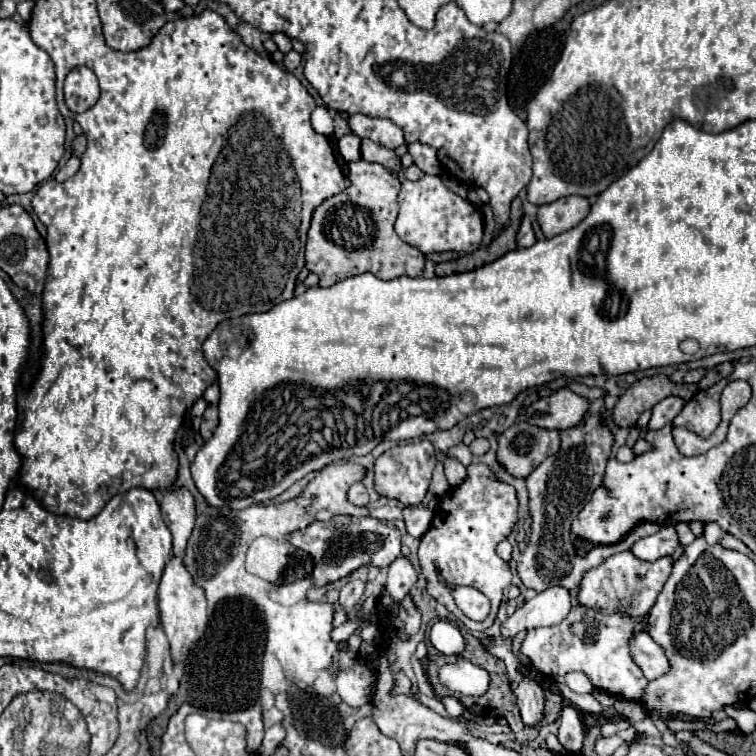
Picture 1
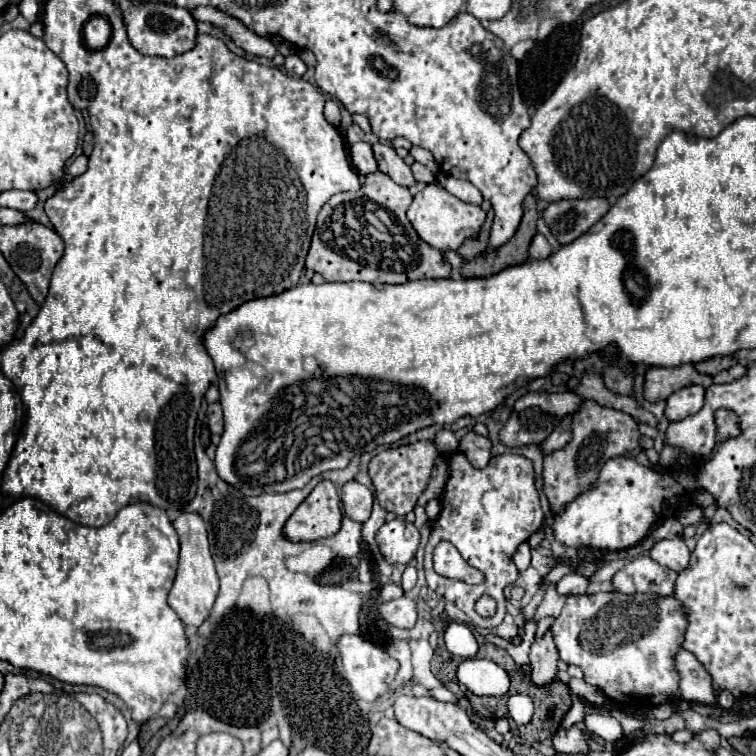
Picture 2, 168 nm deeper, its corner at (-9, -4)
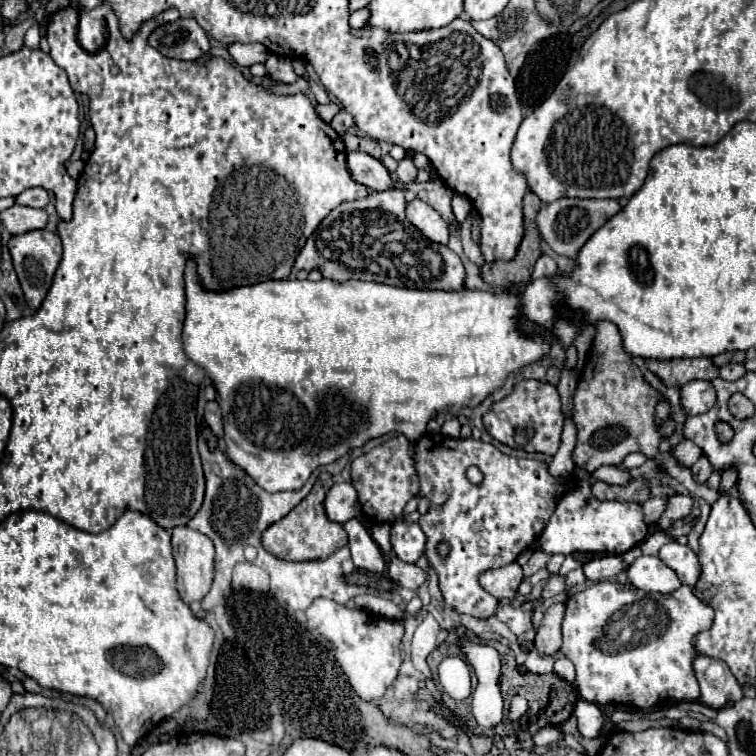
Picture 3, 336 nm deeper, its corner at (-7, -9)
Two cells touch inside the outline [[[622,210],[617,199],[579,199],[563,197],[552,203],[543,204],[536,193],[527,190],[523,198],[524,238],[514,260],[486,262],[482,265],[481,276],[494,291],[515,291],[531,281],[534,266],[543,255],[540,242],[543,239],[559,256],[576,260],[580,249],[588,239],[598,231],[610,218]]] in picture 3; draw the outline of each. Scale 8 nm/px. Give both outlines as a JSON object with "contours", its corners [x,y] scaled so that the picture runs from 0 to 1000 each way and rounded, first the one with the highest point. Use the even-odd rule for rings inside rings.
{"contours":[[[[697,251],[692,262],[694,307],[684,339],[673,347],[653,345],[638,351],[638,369],[653,385],[681,385],[702,372],[709,345],[718,337],[714,329],[716,311],[708,294],[717,270],[709,255]]],[[[745,261],[730,269],[717,270],[709,286],[709,299],[718,316],[739,339],[762,344],[767,329],[778,316],[791,306],[807,288],[823,278],[816,263],[766,263]]]]}

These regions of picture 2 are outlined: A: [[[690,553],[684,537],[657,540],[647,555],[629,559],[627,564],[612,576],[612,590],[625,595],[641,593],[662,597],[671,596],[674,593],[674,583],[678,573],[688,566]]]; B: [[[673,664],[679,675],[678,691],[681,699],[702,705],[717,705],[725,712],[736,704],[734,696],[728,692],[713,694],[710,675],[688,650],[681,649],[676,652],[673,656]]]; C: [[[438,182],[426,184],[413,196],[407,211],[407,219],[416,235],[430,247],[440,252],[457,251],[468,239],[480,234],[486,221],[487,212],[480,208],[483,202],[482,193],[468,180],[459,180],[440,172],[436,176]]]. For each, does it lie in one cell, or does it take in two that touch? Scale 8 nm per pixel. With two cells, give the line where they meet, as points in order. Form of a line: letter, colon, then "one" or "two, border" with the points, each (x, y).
A: two, border (648, 554), (657, 563), (665, 565), (677, 573)
B: one
C: two, border (438, 181), (457, 199), (479, 205)

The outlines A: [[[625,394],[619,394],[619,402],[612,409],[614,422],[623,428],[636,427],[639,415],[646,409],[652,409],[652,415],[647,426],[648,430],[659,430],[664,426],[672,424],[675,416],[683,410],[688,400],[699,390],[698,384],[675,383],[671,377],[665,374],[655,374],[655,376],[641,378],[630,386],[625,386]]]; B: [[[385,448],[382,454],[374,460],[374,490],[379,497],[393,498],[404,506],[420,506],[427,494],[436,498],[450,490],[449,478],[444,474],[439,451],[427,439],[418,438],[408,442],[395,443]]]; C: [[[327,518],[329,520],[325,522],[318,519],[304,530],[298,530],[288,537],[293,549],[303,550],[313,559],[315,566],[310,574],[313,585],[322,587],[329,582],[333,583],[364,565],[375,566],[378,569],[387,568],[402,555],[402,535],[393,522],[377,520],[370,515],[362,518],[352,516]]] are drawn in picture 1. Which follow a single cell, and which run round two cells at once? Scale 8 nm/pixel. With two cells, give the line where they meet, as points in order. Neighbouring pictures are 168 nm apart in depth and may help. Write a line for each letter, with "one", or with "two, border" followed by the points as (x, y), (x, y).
A: two, border (686, 401), (678, 395), (671, 394), (663, 397), (651, 408)
B: two, border (438, 459), (431, 474), (427, 489), (428, 493)
C: one

